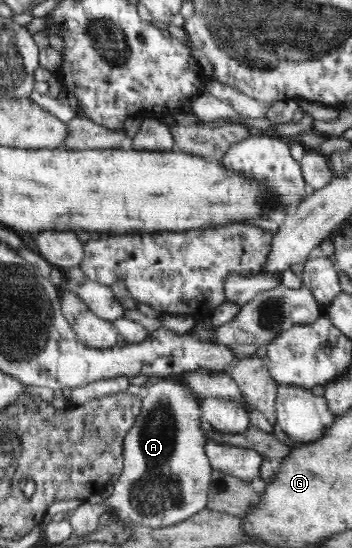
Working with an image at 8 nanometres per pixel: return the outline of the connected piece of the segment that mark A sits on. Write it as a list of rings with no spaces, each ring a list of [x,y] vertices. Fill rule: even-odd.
[[[179,375],[148,384],[141,399],[141,412],[123,440],[124,468],[119,479],[112,482],[113,492],[105,504],[138,525],[164,528],[207,508],[213,468],[204,450],[208,440],[201,429],[204,414],[200,399],[179,380]]]

